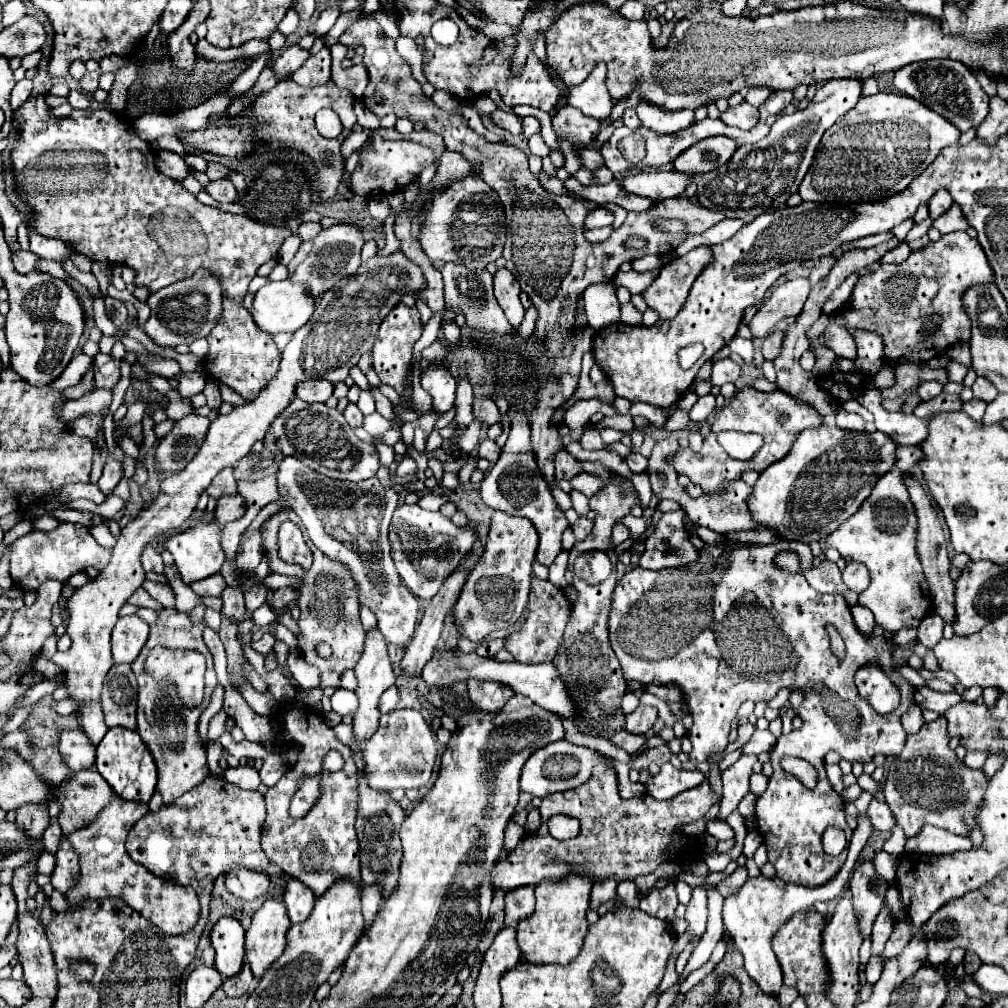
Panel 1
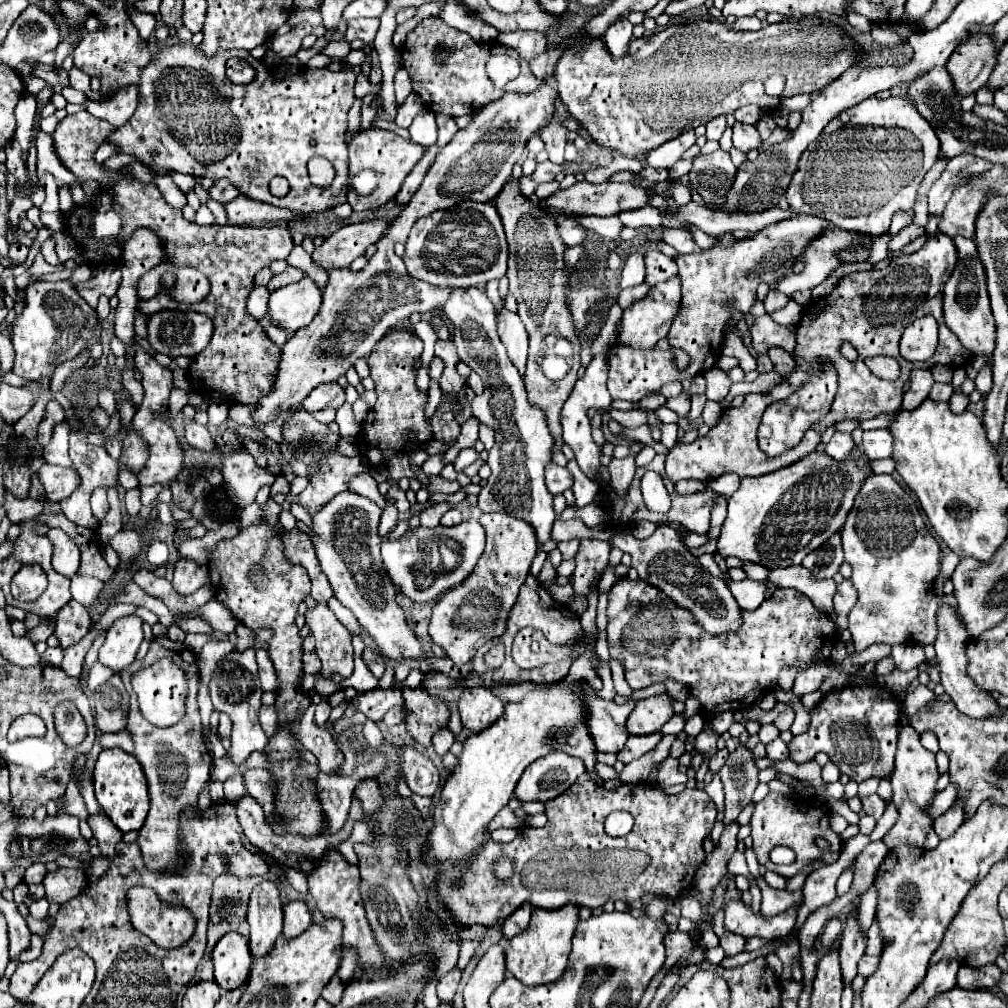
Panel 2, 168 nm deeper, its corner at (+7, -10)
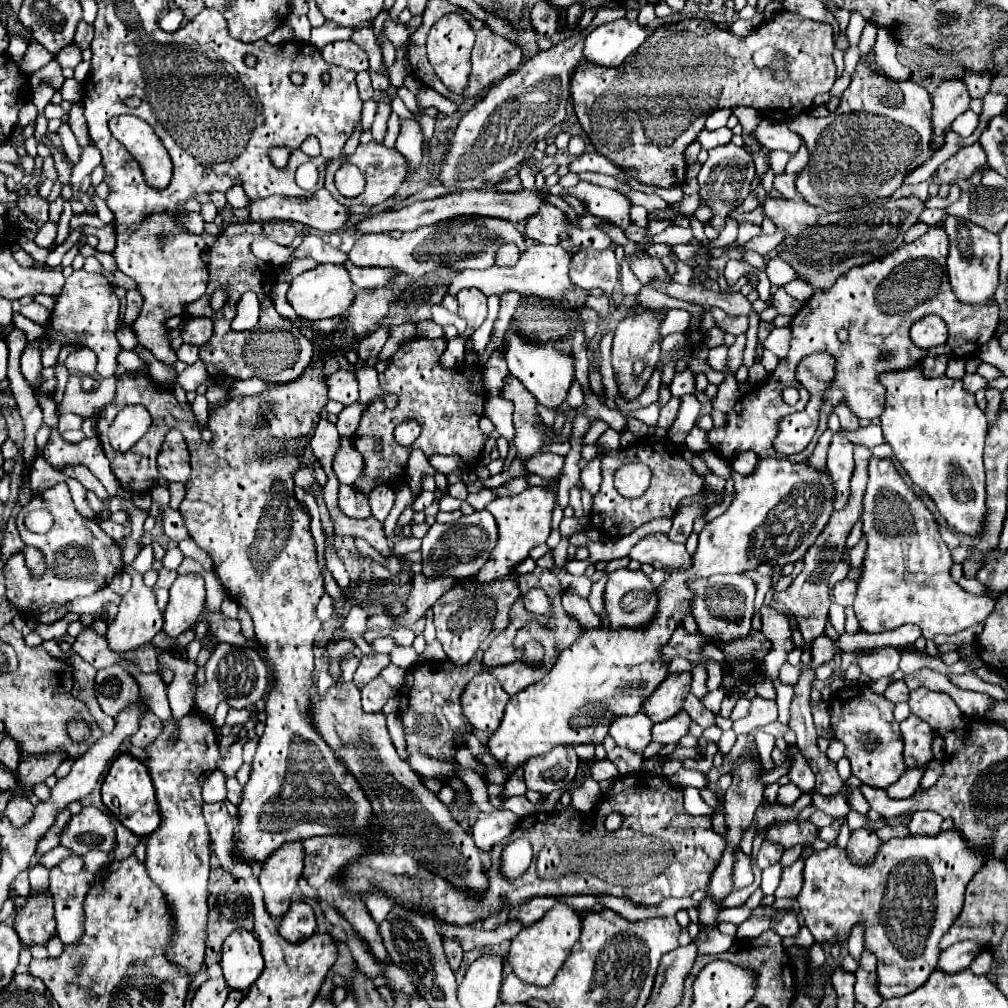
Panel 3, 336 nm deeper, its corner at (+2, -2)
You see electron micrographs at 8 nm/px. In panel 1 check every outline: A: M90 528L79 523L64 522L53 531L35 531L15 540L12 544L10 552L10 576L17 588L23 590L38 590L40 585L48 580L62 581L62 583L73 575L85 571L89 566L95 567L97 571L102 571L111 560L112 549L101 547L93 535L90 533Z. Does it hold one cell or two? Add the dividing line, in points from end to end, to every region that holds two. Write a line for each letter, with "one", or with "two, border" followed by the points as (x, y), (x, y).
A: one

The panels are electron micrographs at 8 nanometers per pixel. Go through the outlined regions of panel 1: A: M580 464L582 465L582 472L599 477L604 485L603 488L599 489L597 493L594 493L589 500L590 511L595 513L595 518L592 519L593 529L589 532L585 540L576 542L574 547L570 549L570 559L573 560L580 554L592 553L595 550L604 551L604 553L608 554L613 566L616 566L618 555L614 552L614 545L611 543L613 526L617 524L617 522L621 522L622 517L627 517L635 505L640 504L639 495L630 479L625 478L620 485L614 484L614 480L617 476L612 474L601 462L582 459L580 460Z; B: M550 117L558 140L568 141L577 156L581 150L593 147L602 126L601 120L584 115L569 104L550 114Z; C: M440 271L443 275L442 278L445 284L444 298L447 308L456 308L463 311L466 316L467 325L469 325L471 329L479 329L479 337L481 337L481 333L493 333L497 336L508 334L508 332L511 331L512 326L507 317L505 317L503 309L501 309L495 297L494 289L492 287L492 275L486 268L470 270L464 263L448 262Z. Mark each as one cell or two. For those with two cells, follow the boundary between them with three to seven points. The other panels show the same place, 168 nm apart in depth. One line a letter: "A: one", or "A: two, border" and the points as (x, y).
A: one
B: one
C: one

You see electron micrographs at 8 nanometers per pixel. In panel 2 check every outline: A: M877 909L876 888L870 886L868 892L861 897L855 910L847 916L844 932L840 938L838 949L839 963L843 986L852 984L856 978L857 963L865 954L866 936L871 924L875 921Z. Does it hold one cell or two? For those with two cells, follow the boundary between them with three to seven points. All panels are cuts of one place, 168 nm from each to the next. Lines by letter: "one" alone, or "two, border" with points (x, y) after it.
A: two, border (855, 909), (857, 929), (864, 934)

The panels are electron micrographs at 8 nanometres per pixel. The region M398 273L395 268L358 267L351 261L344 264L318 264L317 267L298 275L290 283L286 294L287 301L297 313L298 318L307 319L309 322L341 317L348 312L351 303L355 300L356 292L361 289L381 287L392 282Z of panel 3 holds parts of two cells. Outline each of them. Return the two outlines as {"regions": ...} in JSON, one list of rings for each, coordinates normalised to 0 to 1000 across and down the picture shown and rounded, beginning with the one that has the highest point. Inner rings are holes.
{"regions":[[[[348,259],[341,261],[341,264],[351,283],[351,290],[378,285],[389,280],[396,271],[392,266],[355,265]]],[[[322,261],[296,273],[285,289],[285,299],[293,308],[296,315],[305,316],[307,319],[315,316],[328,316],[343,312],[352,298],[351,283],[344,272],[341,262]]]]}

